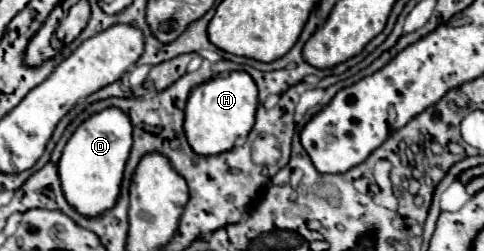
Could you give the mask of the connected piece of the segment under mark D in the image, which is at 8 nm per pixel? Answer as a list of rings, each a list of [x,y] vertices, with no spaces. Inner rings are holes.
[[[110,106],[102,112],[96,112],[76,128],[58,162],[58,174],[66,200],[82,216],[98,216],[116,204],[130,148],[132,124],[120,108]]]

